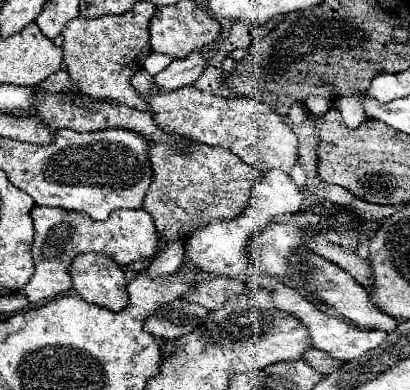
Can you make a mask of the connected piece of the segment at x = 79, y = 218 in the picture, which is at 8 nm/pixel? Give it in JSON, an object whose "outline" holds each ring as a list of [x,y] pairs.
{"outline":[[[35,206],[31,210],[31,216],[35,222],[35,240],[33,240],[31,252],[33,252],[37,270],[31,282],[21,292],[27,294],[33,304],[37,304],[39,300],[53,300],[59,294],[63,294],[61,288],[71,288],[71,274],[67,268],[69,264],[73,264],[75,256],[83,252],[97,250],[99,254],[111,256],[119,266],[131,264],[131,270],[137,272],[137,270],[143,270],[149,258],[161,248],[155,222],[141,208],[139,210],[115,210],[103,222],[91,220],[91,216],[87,216],[85,212],[51,208],[51,206]]]}

